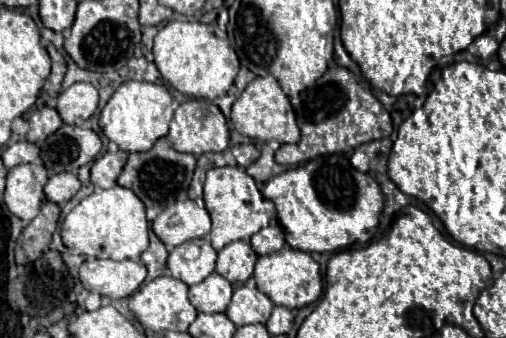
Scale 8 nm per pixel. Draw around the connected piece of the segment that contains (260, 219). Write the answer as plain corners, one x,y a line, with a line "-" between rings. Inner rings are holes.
243,166
211,168
207,172
207,180
204,182
203,198
205,208
213,222
209,238
211,238
211,246
215,250
221,250
223,246
227,246
229,242
235,242
235,240
249,240
261,228
269,226
269,222
275,218
273,204
267,204
263,194
255,186
255,180
247,174
246,168

